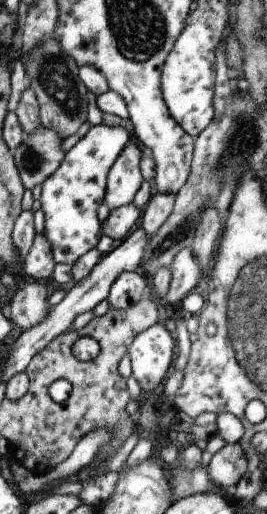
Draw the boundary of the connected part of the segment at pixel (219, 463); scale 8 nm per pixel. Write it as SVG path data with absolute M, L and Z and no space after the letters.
M236 442L218 450L207 466L210 479L224 493L227 487L238 485L246 473L248 460L242 446Z

